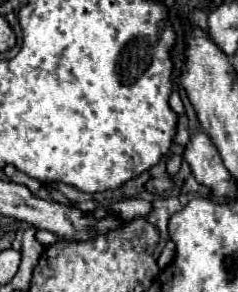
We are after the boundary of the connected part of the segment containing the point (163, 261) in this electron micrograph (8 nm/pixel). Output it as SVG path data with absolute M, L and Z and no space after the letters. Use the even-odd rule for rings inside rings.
M169 240L161 255L159 256L157 260L157 264L160 269L166 268L171 262L173 262L173 258L175 257L175 244L173 241Z

